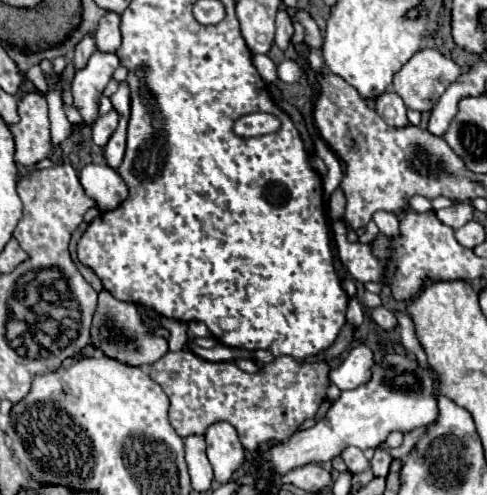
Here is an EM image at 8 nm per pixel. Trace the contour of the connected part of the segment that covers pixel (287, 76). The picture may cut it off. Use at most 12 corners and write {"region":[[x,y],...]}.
{"region":[[284,60],[278,66],[282,82],[296,82],[302,76],[294,60]]}

